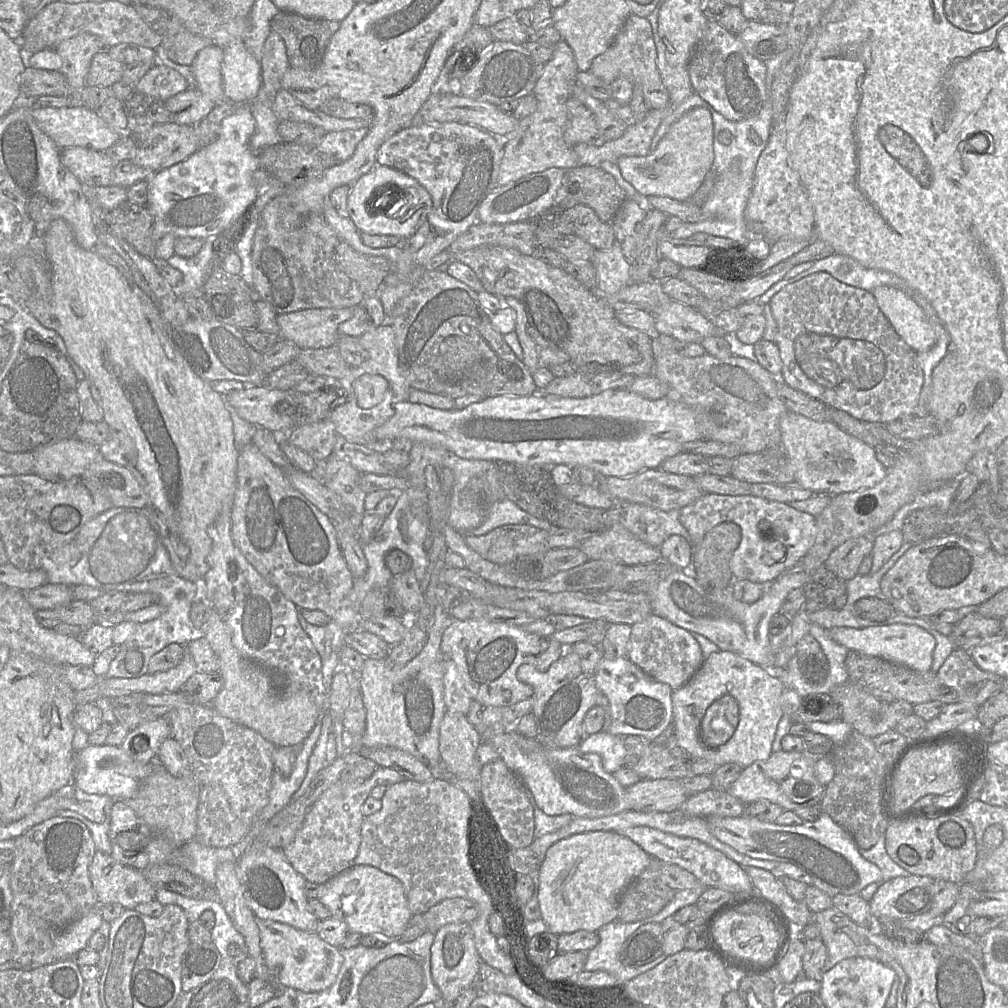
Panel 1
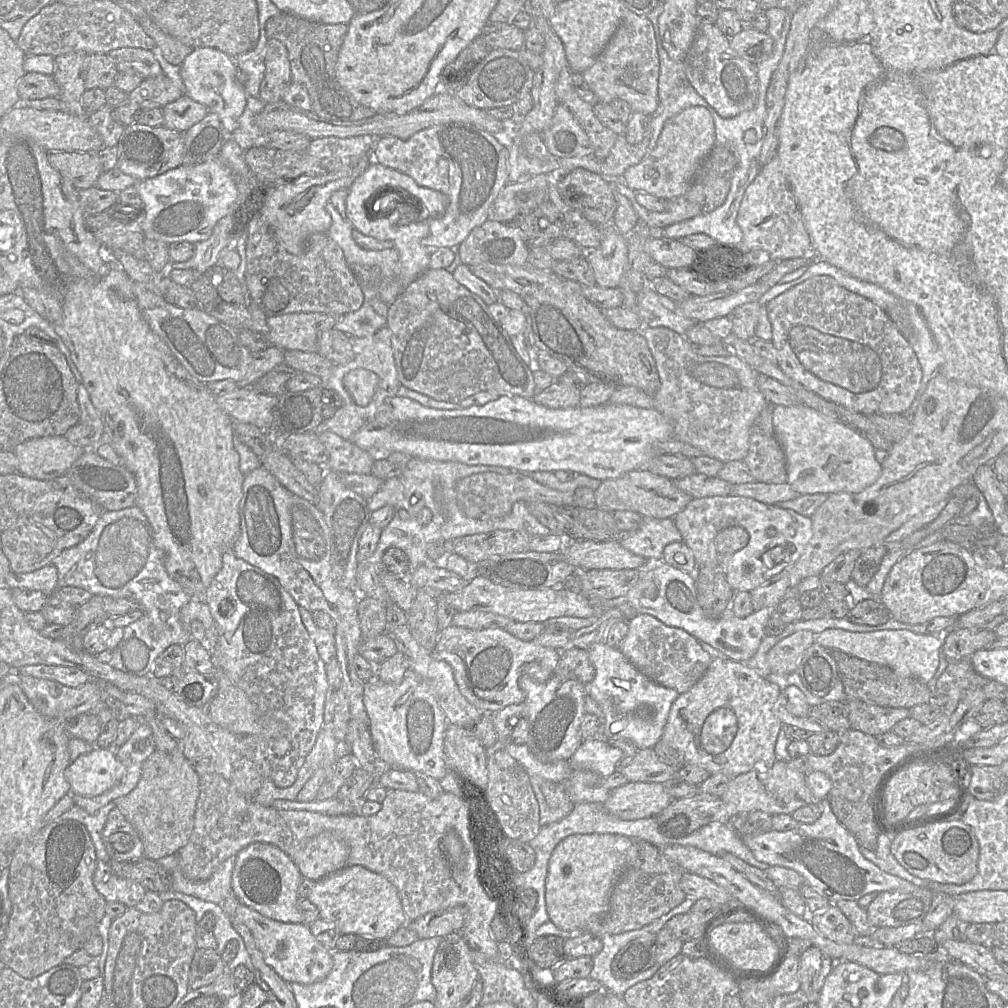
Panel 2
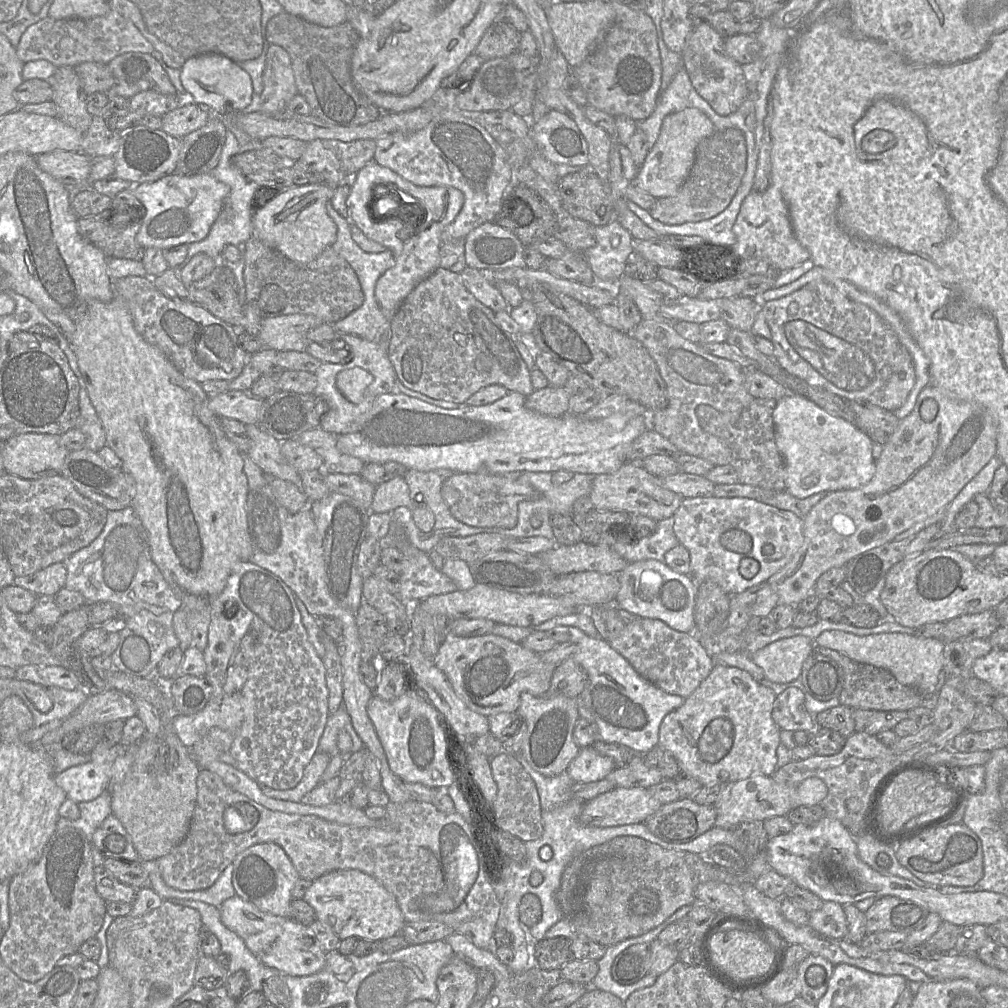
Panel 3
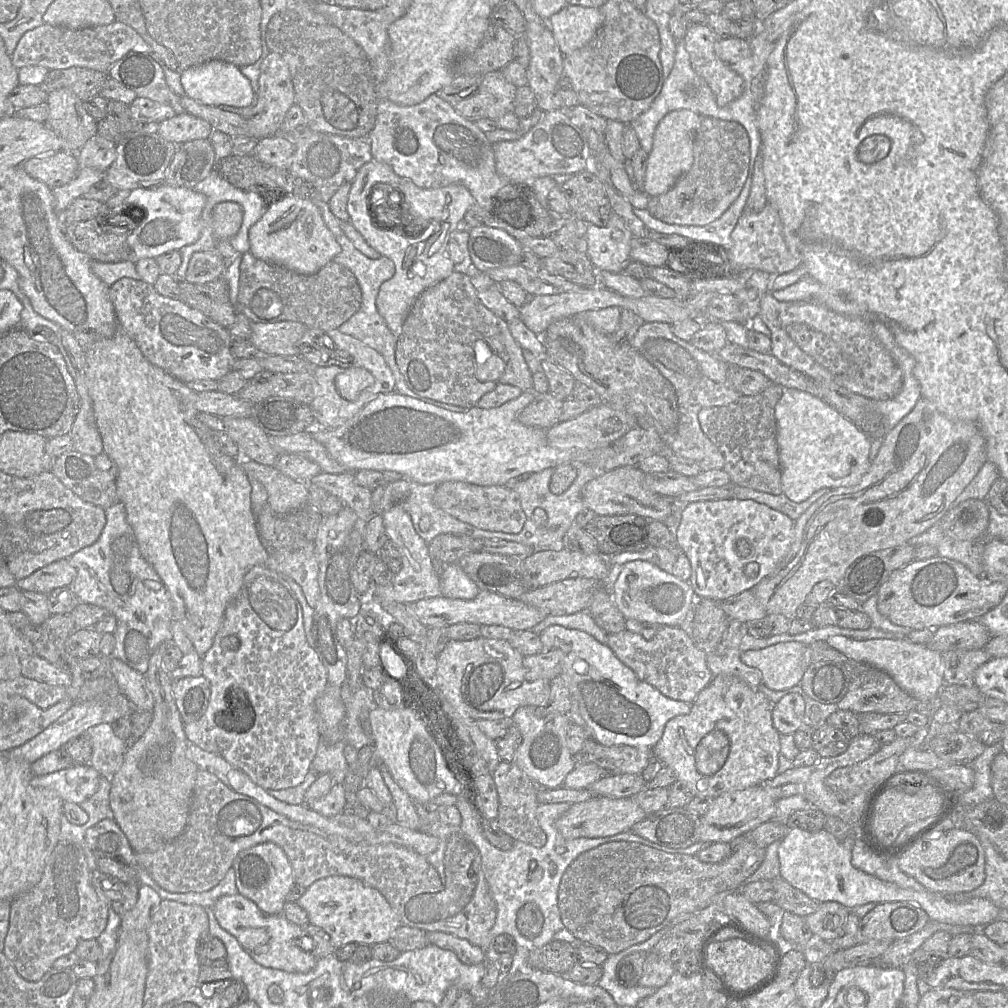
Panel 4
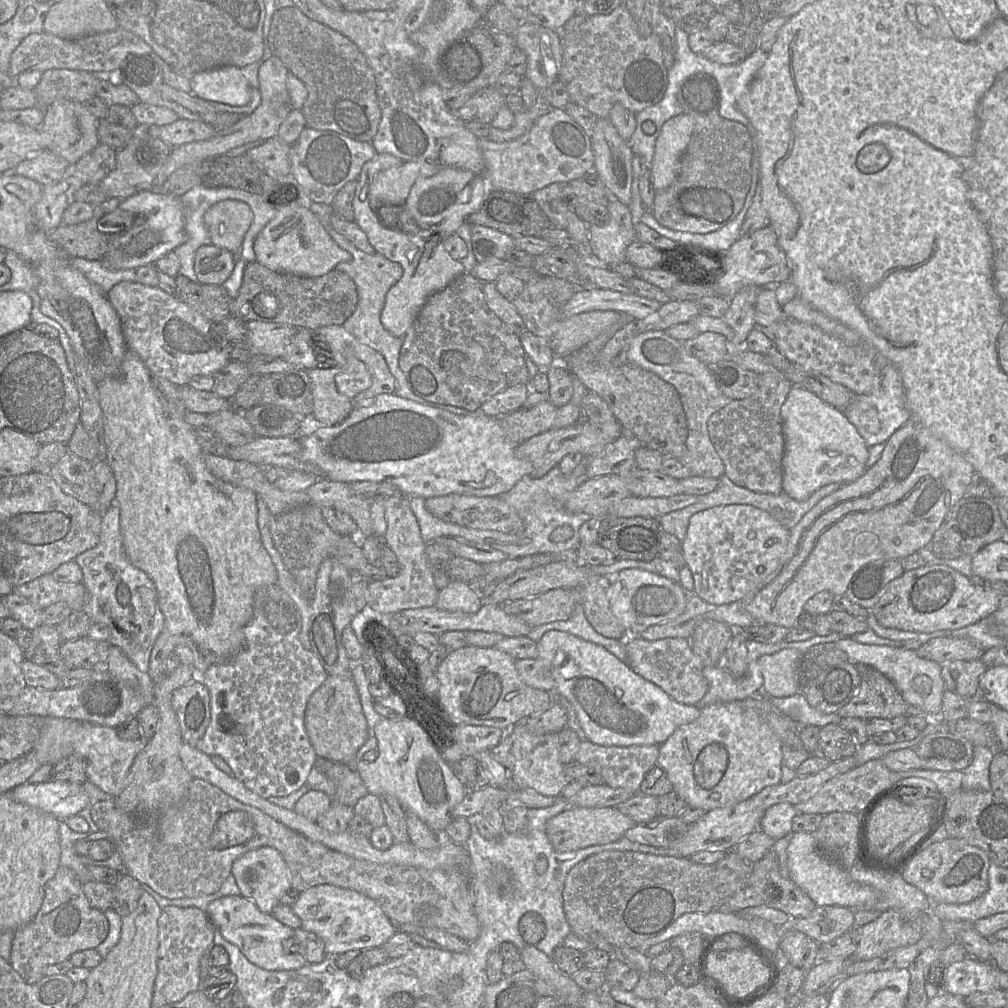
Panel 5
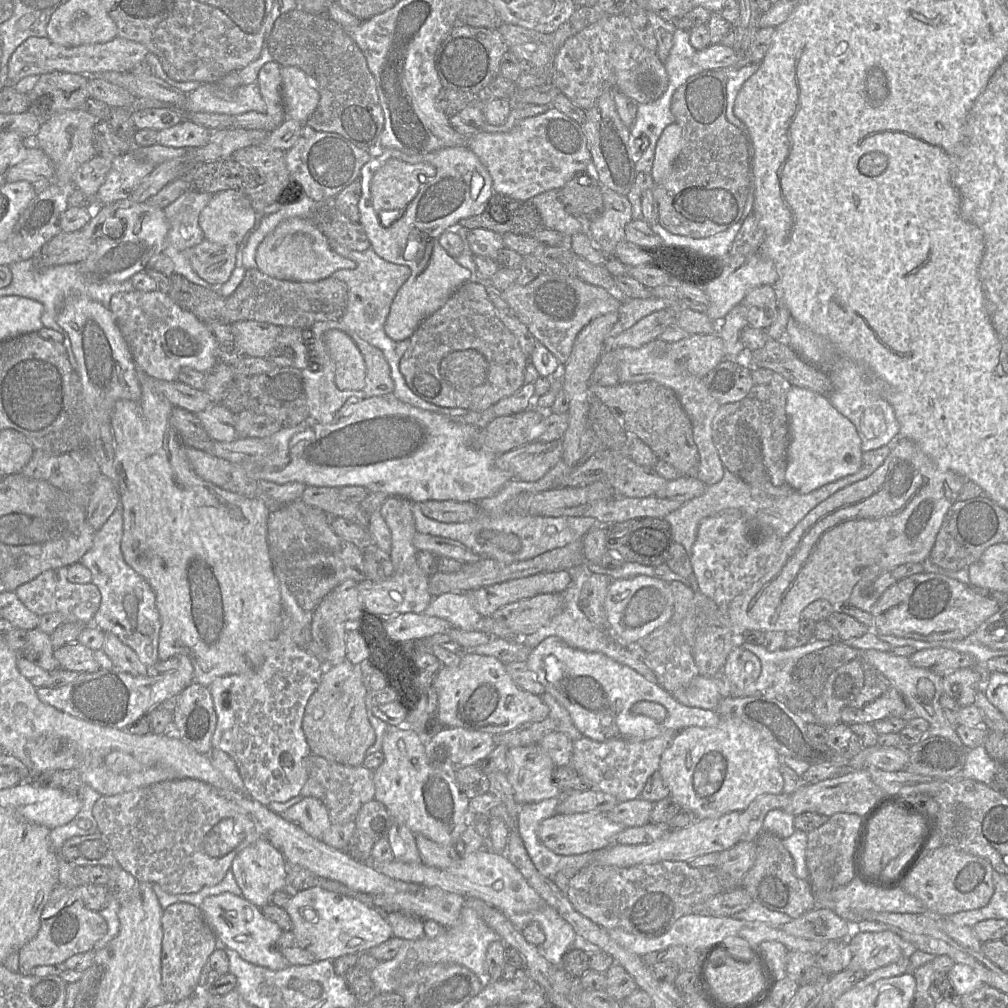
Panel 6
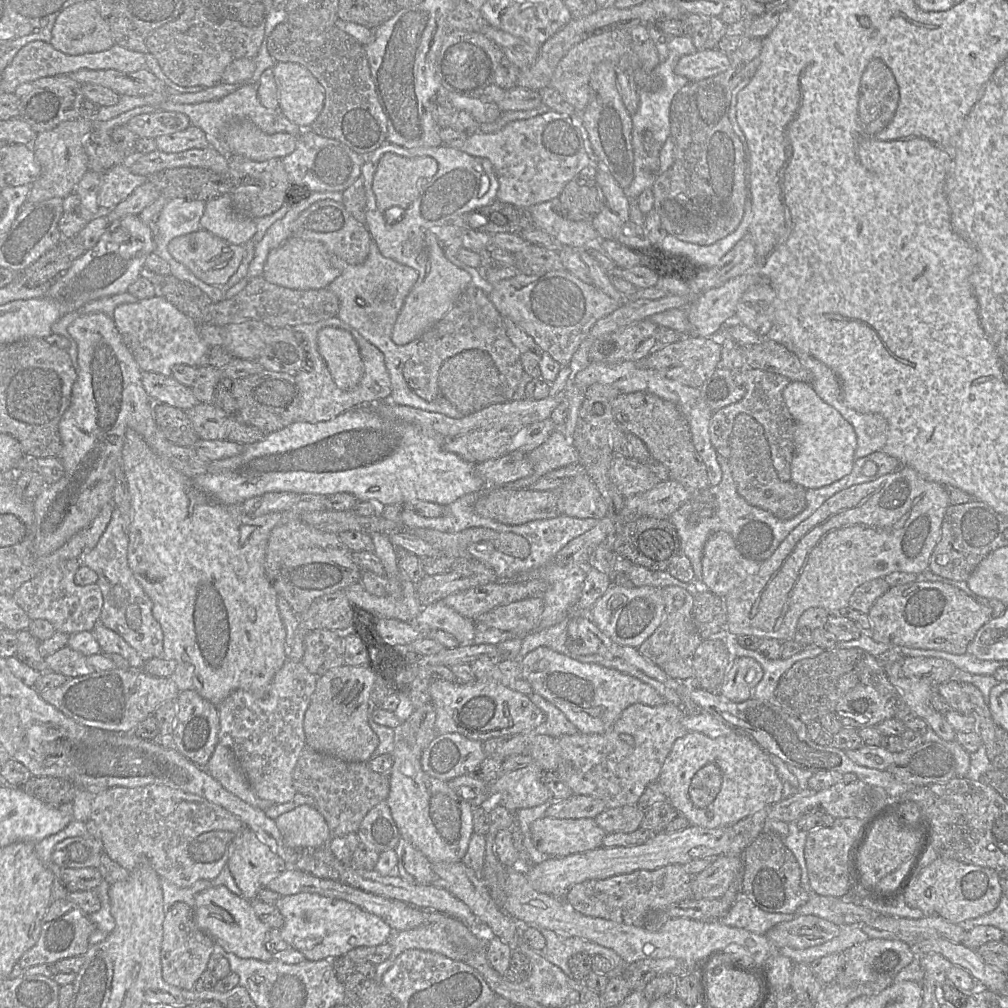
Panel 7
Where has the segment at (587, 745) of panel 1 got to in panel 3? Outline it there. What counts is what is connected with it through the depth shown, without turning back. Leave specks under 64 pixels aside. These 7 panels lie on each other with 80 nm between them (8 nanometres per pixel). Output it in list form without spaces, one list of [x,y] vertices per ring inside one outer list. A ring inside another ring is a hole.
[[[593,746],[582,748],[567,772],[574,783],[591,783],[604,779],[615,769],[614,760],[600,754]]]

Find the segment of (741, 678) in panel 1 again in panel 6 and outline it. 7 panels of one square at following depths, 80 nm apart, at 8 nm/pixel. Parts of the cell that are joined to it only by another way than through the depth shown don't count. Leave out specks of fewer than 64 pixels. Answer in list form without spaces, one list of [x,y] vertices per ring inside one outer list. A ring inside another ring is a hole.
[[[721,718],[713,727],[692,726],[680,730],[663,752],[659,771],[673,800],[697,819],[717,818],[734,811],[744,811],[762,794],[783,792],[780,755],[754,728],[739,719]]]

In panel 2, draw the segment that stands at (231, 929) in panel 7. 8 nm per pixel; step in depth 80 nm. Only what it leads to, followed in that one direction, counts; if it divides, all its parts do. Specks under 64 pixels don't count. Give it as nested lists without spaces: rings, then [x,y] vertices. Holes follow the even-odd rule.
[[[243,903],[235,916],[251,931],[264,961],[287,983],[312,984],[324,979],[333,967],[332,951],[320,943],[304,923],[284,923],[265,917]]]

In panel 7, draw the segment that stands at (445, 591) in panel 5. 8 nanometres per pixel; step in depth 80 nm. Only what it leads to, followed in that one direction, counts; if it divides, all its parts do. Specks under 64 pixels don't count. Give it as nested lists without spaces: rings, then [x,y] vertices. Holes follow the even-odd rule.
[[[443,599],[423,607],[414,623],[425,633],[443,630],[451,634],[459,646],[472,645],[477,628],[475,620],[463,617]]]

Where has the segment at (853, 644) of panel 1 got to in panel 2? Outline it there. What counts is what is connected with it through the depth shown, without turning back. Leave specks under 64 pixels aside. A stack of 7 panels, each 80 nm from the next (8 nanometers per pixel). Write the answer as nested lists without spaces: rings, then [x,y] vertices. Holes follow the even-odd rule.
[[[833,628],[815,635],[815,642],[828,650],[839,650],[856,658],[885,666],[900,677],[916,678],[927,684],[937,671],[943,647],[943,636],[917,634],[909,630],[850,632]]]

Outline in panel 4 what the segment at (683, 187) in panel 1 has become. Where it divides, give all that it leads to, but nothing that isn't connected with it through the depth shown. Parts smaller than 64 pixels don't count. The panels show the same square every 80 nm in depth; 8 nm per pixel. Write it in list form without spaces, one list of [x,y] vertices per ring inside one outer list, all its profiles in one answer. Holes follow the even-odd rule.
[[[688,109],[673,110],[657,126],[649,153],[642,191],[649,197],[667,192],[693,163],[693,143],[701,116]]]

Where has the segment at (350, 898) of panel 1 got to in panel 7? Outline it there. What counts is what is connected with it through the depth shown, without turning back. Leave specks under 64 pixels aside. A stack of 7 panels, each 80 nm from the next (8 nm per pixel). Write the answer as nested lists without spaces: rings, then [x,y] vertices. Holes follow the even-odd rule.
[[[298,893],[281,897],[275,906],[284,919],[284,924],[280,928],[283,941],[302,953],[308,961],[332,960],[357,947],[383,944],[388,941],[392,932],[392,928],[378,916],[342,899],[328,898],[315,893]]]

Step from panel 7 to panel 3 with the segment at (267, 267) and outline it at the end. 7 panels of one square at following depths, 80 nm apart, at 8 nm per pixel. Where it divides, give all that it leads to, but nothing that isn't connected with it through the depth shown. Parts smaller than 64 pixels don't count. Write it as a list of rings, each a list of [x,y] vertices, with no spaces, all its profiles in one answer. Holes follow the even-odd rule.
[[[311,183],[280,190],[281,192],[277,196],[253,216],[252,235],[265,245],[278,250],[290,260],[307,264],[336,241],[337,226],[326,210],[326,203],[332,198],[335,187],[325,183]]]

